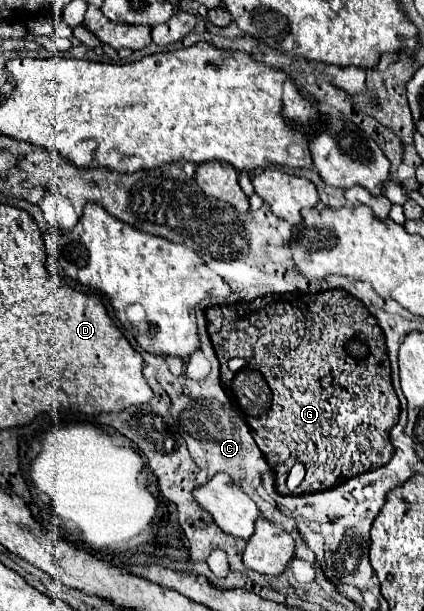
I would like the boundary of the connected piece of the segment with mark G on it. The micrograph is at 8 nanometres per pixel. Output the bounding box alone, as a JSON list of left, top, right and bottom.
[206,290,400,494]

